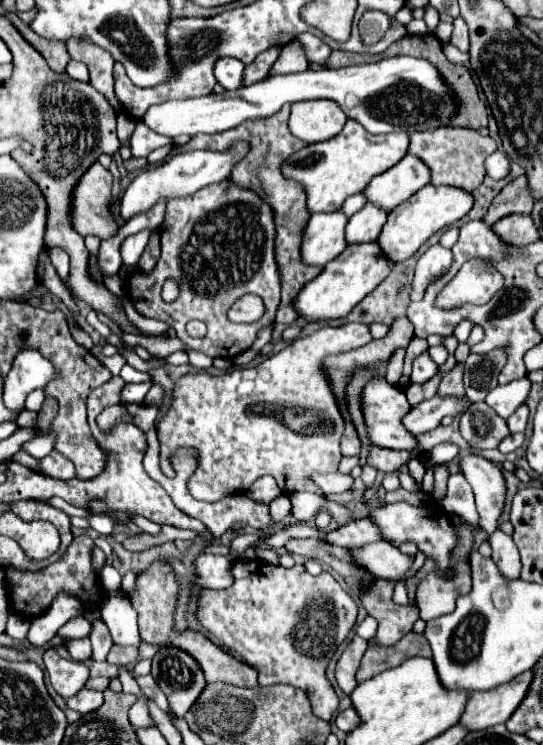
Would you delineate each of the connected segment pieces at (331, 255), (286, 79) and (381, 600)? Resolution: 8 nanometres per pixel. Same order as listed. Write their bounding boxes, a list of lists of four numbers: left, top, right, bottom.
[[300,212,348,266],[142,56,456,138],[362,580,420,646]]

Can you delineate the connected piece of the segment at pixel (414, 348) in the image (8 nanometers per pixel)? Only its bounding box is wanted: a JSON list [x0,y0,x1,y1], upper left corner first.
[404,338,428,376]

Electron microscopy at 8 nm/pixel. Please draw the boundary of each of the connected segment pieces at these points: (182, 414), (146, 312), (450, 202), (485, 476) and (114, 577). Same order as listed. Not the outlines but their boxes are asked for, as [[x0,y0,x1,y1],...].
[[158,324,372,502],[126,180,280,360],[378,184,474,262],[458,454,506,535],[102,566,122,592]]

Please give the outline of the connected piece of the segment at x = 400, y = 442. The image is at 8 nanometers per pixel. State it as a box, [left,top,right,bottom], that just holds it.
[362,378,422,456]

